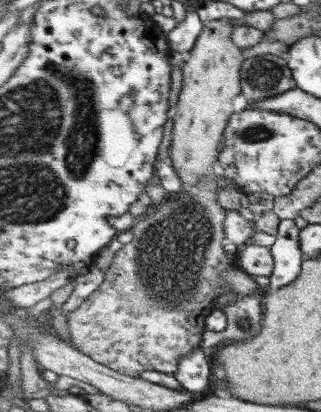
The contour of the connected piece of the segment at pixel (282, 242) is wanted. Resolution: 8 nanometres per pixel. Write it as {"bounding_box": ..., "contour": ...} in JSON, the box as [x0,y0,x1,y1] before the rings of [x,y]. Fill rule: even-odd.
{"bounding_box":[267,218,305,290],"contour":[[[281,218],[276,241],[271,246],[274,271],[267,290],[279,290],[301,274],[305,254],[300,247],[300,231],[296,220]]]}

